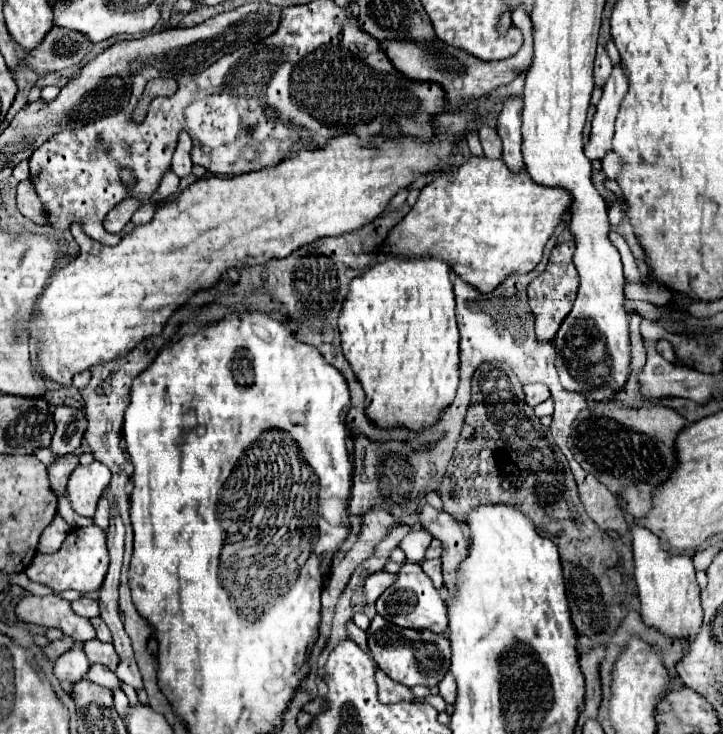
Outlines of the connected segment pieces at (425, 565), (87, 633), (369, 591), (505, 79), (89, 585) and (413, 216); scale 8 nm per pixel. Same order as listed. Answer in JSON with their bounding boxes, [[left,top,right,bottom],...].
[[422,559,442,589],[16,595,96,643],[362,571,396,603],[380,13,532,109],[24,525,108,593],[384,157,572,293]]

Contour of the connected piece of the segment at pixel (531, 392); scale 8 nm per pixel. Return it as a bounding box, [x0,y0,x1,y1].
[524,383,550,407]

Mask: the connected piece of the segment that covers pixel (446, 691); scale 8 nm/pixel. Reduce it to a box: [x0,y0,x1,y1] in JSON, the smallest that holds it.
[438,673,456,705]

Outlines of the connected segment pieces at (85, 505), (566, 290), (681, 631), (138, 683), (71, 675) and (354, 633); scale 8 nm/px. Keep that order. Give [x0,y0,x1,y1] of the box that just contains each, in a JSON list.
[[68,461,110,517],[528,241,578,343],[630,523,702,639],[116,659,142,689],[54,645,90,683],[347,621,368,651]]

